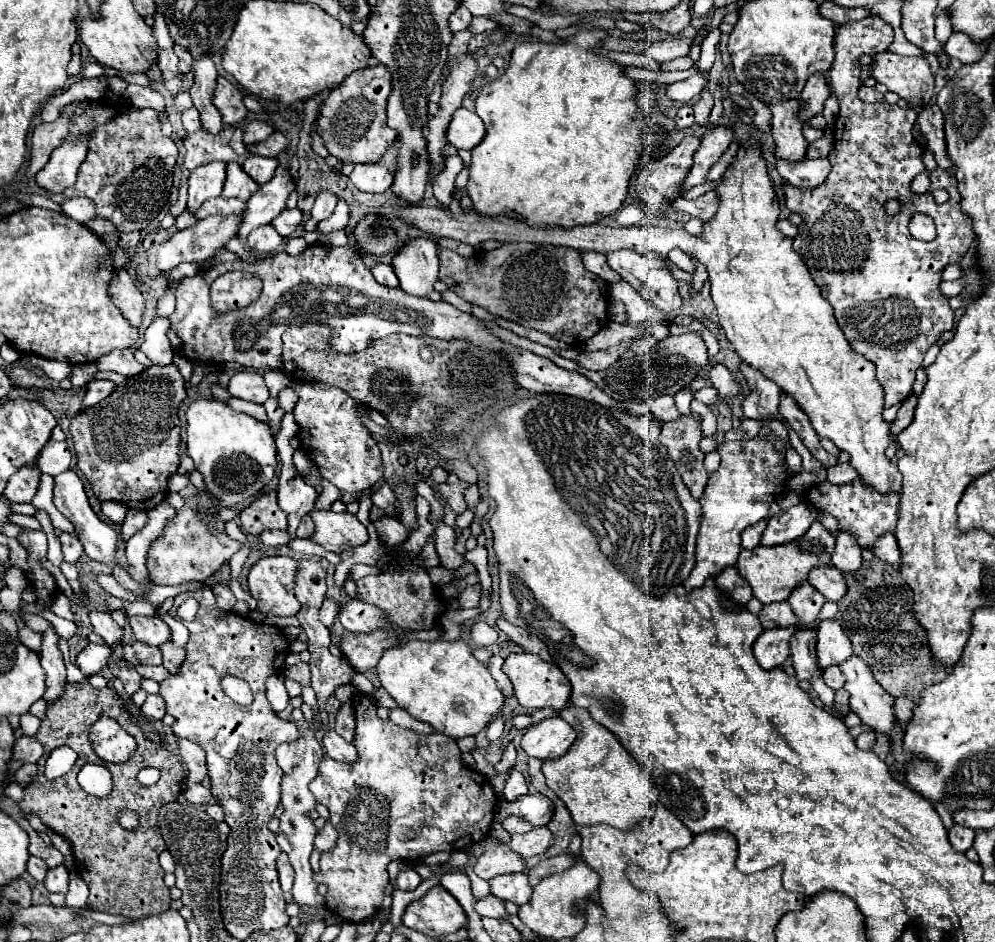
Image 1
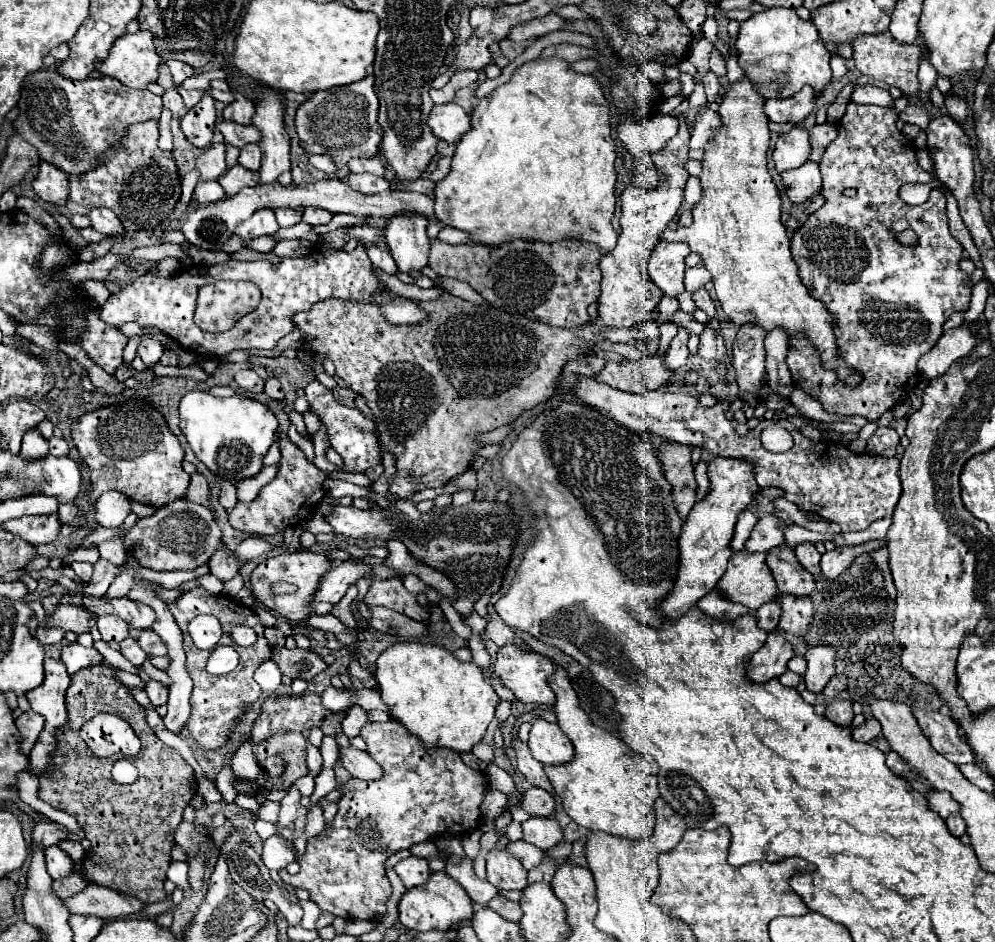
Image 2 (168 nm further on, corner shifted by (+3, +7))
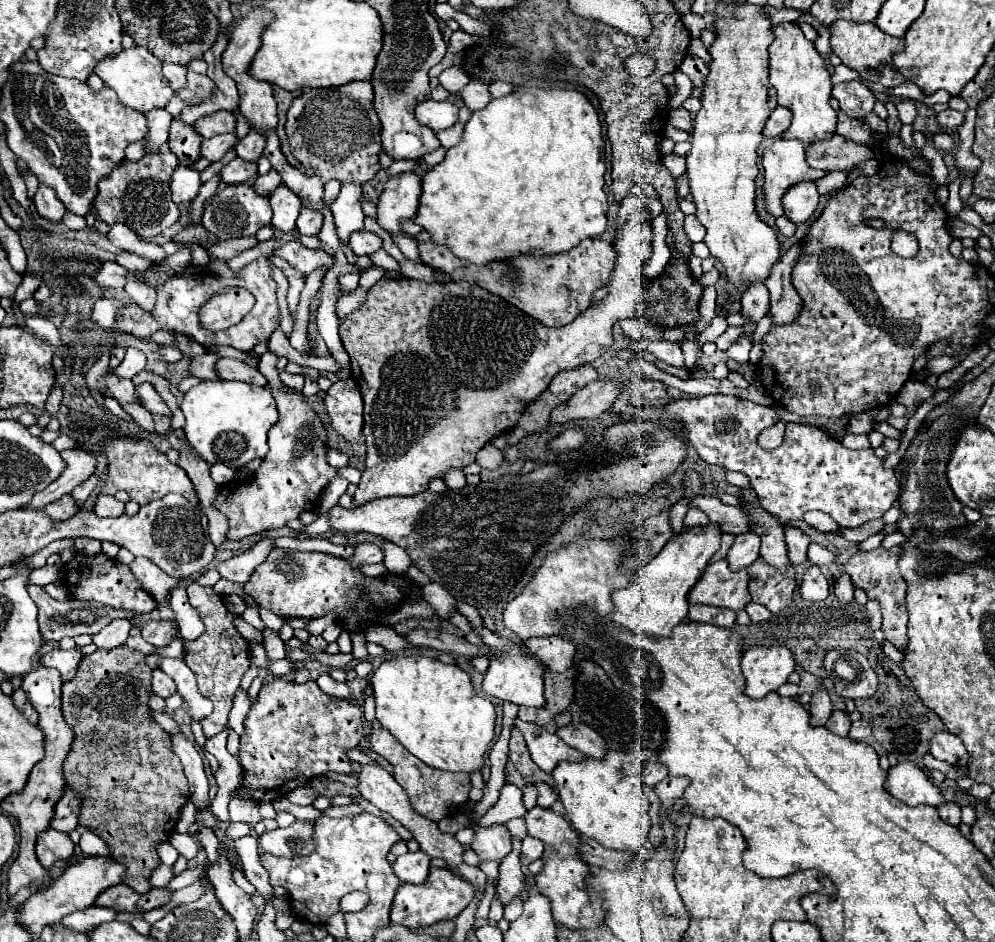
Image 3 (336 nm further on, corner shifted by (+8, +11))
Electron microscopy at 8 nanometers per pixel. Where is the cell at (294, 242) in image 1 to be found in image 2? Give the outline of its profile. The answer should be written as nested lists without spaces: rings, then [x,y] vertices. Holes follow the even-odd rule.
[[[268,235],[268,237],[258,237],[258,239],[250,239],[250,241],[246,241],[246,245],[250,247],[250,249],[254,249],[254,251],[272,251],[274,249],[274,245],[276,245],[278,241],[272,237],[272,235]]]

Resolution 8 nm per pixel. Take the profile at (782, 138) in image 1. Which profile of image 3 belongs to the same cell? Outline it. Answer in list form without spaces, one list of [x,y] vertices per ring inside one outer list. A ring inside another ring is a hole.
[[[775,139],[771,147],[763,153],[763,169],[765,169],[765,183],[763,183],[763,201],[765,209],[773,217],[783,215],[781,197],[787,193],[791,185],[801,181],[819,181],[825,177],[825,171],[815,171],[805,161],[805,145],[801,141],[785,141]]]

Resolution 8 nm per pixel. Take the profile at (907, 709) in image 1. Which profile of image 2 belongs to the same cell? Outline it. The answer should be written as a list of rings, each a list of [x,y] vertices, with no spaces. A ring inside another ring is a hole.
[[[912,709],[912,713],[918,719],[922,733],[928,737],[930,745],[940,755],[944,755],[948,761],[956,765],[974,761],[974,753],[970,745],[960,737],[958,723],[952,717],[942,715],[938,711],[922,711],[922,709]]]

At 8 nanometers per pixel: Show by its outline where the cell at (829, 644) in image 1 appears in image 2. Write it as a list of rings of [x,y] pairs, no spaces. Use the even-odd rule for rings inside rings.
[[[820,643],[820,645],[814,645],[806,651],[804,659],[808,661],[808,669],[806,669],[806,675],[804,675],[804,681],[806,681],[806,687],[814,693],[820,693],[824,689],[824,685],[828,683],[828,679],[836,673],[836,649],[826,645],[826,643]]]

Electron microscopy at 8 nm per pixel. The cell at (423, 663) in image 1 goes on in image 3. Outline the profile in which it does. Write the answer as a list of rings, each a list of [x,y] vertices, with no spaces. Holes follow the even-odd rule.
[[[393,657],[373,671],[377,721],[387,729],[411,755],[429,767],[441,771],[479,771],[485,763],[483,755],[495,737],[495,709],[489,699],[475,693],[469,675],[459,665],[445,665],[427,657]]]

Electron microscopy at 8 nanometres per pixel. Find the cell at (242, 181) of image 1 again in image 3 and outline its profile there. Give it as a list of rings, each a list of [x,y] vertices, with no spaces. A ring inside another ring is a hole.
[[[239,157],[231,159],[223,169],[221,169],[221,179],[227,185],[239,185],[251,177],[257,175],[257,163],[251,161],[243,161]]]

